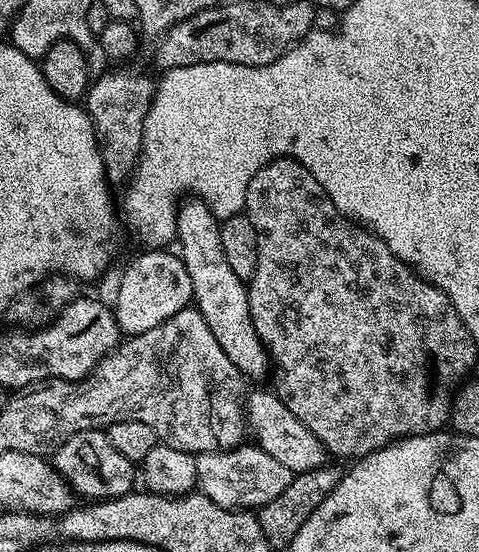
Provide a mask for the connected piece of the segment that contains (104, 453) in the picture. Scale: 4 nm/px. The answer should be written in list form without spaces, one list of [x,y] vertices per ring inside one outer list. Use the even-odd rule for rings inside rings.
[[[102,428],[75,433],[53,454],[53,464],[55,470],[83,499],[120,497],[132,492],[137,485],[136,466],[129,459],[125,459],[125,455],[121,455],[121,451],[113,447],[113,443],[109,443]]]

